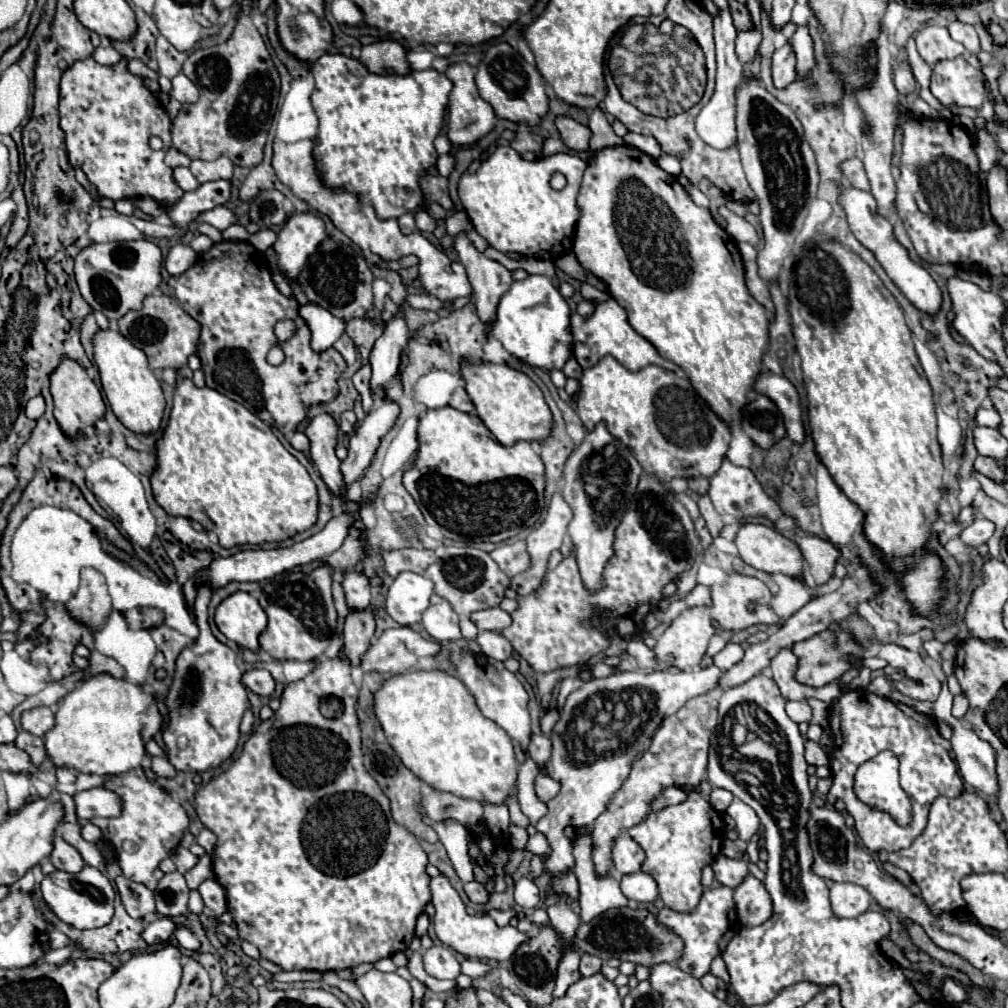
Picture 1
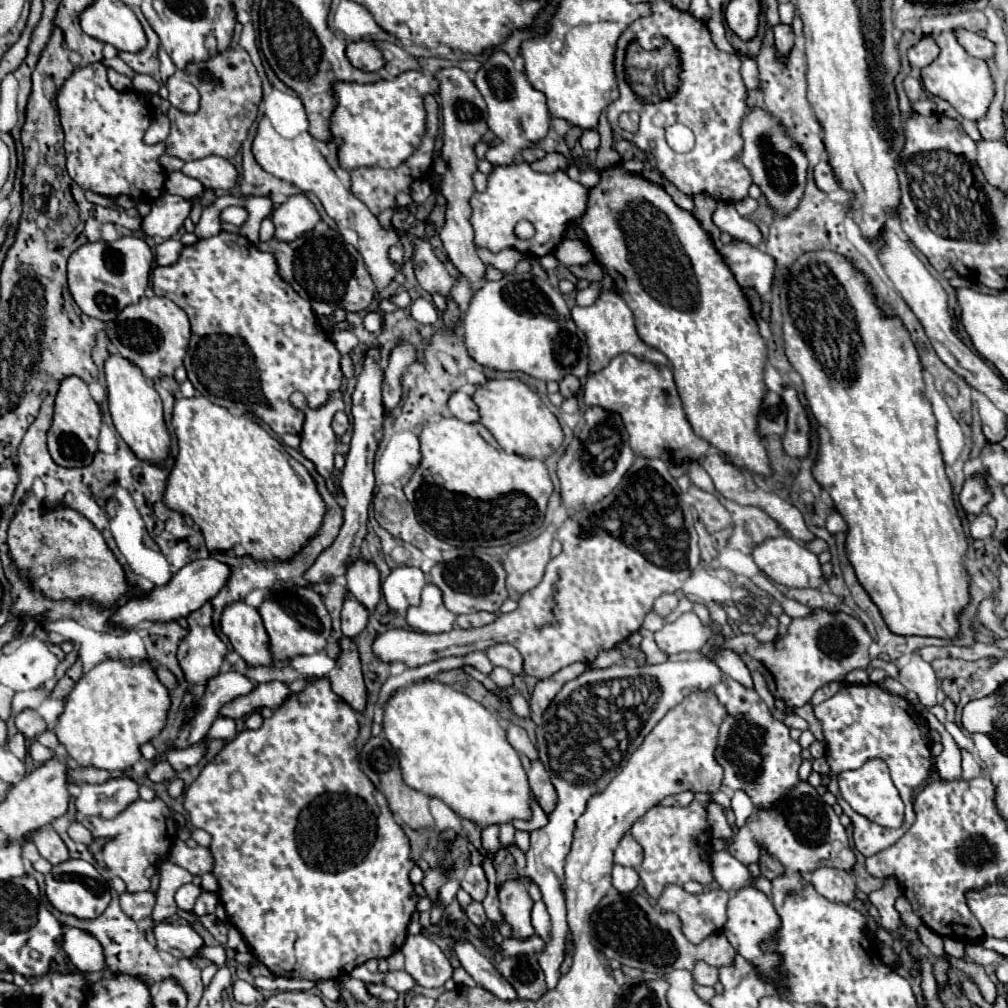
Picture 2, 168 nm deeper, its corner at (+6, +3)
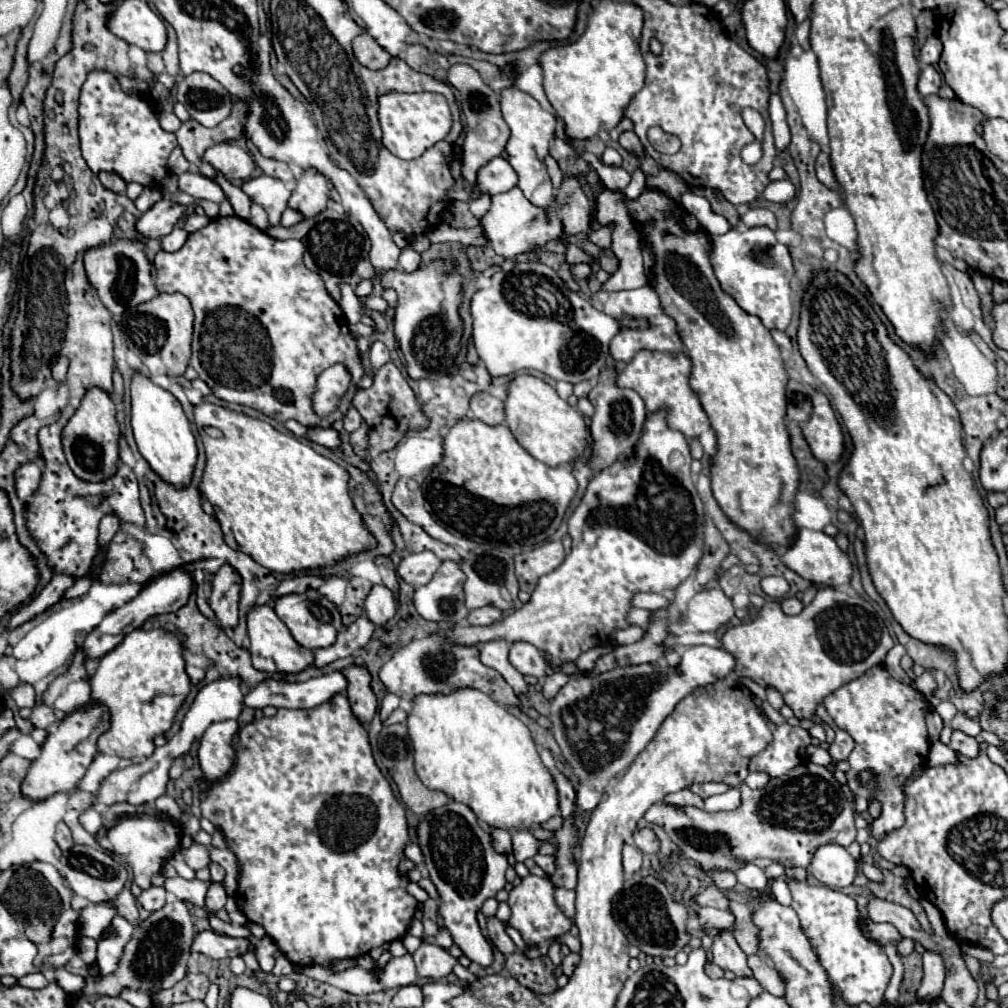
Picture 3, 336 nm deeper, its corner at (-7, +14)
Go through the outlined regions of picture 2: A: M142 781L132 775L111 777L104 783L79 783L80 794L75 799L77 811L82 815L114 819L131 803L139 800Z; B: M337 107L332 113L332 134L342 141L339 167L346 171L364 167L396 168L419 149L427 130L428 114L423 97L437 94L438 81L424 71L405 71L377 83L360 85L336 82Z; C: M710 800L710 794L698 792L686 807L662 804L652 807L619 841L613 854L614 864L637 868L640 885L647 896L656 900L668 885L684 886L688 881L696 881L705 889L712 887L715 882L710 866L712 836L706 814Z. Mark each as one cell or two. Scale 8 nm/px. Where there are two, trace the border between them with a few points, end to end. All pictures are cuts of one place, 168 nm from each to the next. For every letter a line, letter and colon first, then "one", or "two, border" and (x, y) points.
A: one
B: one
C: two, border (628, 833), (642, 850), (643, 857), (637, 868)

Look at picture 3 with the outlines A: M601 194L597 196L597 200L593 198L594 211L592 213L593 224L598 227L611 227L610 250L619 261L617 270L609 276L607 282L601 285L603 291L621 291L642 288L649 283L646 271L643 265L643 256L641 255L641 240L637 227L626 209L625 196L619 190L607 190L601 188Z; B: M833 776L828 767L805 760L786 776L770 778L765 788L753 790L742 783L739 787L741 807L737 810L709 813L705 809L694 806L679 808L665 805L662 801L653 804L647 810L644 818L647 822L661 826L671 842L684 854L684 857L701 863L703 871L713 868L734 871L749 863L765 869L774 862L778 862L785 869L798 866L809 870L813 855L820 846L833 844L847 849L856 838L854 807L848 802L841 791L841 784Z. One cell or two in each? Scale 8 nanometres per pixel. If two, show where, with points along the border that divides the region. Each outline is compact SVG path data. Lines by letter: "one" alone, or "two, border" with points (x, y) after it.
A: one
B: one

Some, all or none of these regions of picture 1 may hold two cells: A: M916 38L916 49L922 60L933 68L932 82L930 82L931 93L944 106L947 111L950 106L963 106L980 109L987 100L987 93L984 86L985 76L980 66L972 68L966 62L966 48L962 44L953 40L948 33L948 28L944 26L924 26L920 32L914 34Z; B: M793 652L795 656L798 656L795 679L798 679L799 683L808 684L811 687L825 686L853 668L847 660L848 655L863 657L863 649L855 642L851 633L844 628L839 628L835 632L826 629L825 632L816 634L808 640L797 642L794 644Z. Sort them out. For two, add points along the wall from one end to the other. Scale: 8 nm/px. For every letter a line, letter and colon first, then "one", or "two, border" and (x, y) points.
A: two, border (965, 56), (958, 55), (950, 60), (940, 60), (933, 67)
B: one

